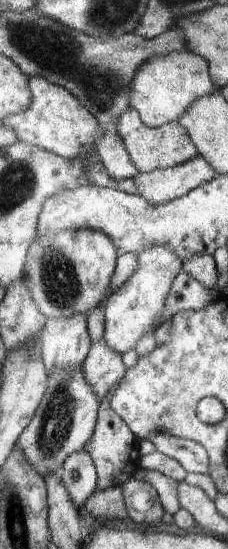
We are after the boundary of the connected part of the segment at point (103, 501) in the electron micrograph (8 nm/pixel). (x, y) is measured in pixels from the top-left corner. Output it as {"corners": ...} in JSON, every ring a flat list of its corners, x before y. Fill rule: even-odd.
{"corners":[[109,487,108,489,97,489,95,494,84,504,88,513,96,519,102,517,102,522,108,521,110,517,118,519,128,518,127,503,123,497,121,487]]}

